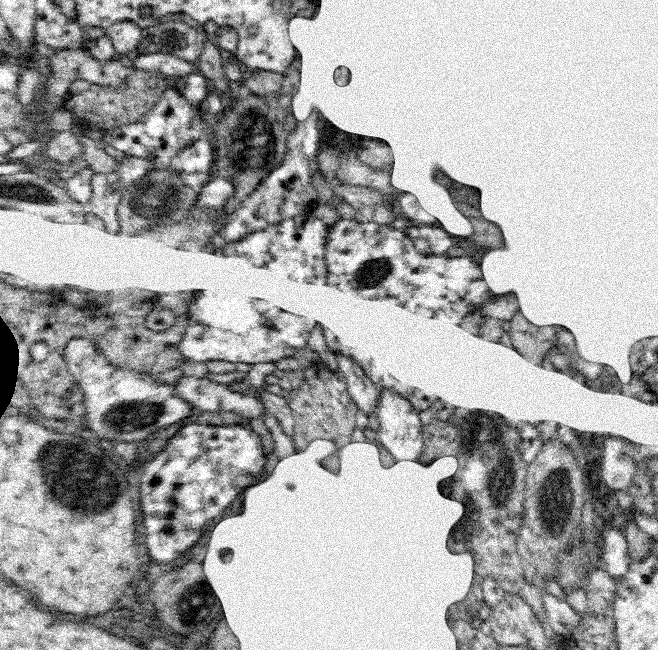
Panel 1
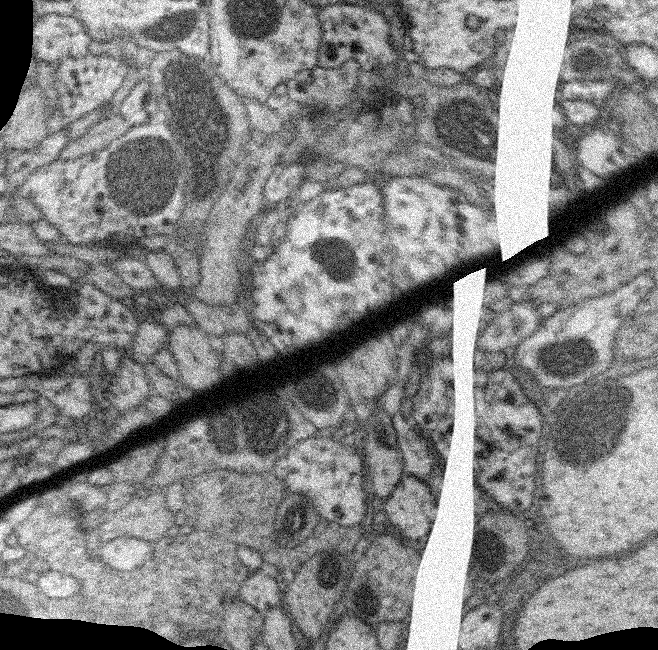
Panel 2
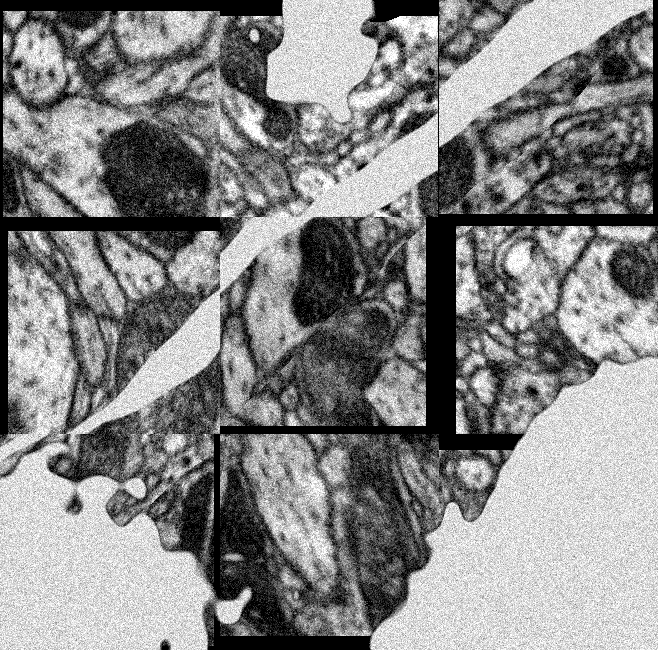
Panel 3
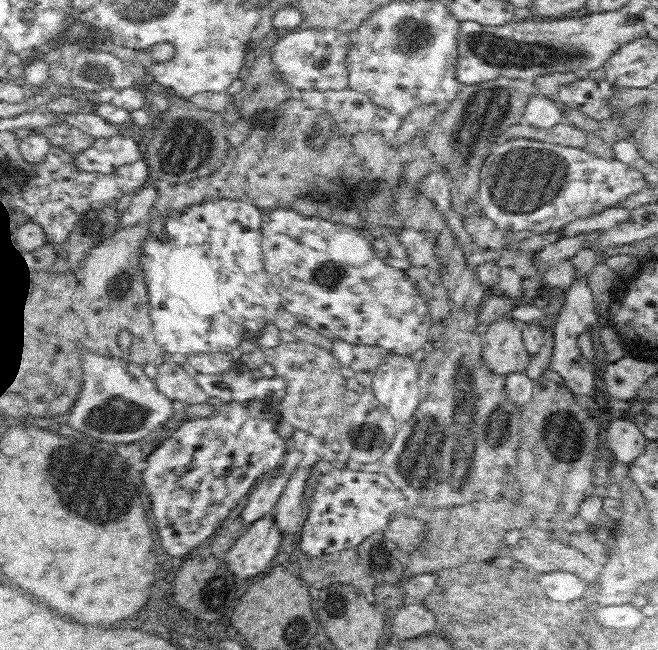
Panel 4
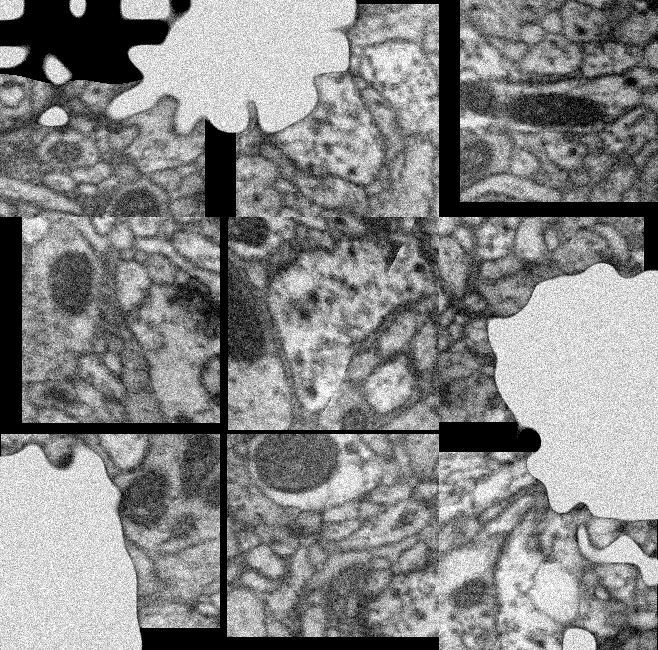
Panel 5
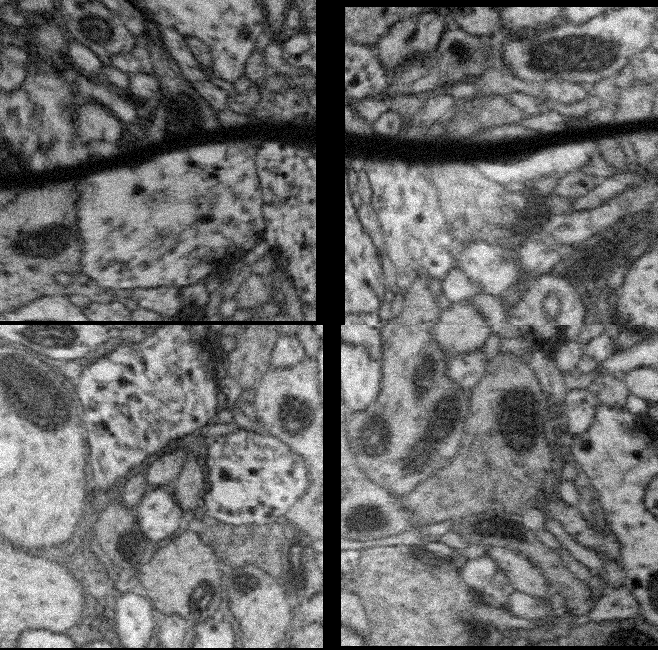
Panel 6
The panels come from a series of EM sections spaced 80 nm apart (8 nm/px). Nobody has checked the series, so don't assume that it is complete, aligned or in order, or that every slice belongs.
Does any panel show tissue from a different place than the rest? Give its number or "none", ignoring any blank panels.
3

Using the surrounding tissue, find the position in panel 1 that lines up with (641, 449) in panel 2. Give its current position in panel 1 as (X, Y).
(21, 502)

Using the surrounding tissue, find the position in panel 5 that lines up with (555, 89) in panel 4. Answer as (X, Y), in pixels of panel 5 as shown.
(544, 147)

